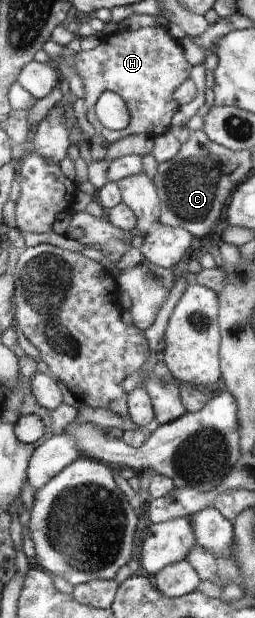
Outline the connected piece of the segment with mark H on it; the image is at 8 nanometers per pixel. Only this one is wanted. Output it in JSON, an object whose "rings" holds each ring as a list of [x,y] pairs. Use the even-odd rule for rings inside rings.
{"rings":[[[163,22],[138,30],[125,28],[108,38],[101,38],[101,44],[93,50],[78,52],[76,65],[76,71],[82,77],[86,89],[88,119],[97,133],[111,144],[132,134],[156,138],[168,133],[172,125],[176,125],[176,113],[180,113],[181,105],[174,99],[174,91],[188,79],[192,81],[193,66],[192,61],[188,61],[188,49],[184,49],[182,39],[170,36],[168,26]],[[108,91],[124,97],[130,113],[130,121],[124,131],[108,129],[98,117],[98,100]]]}

